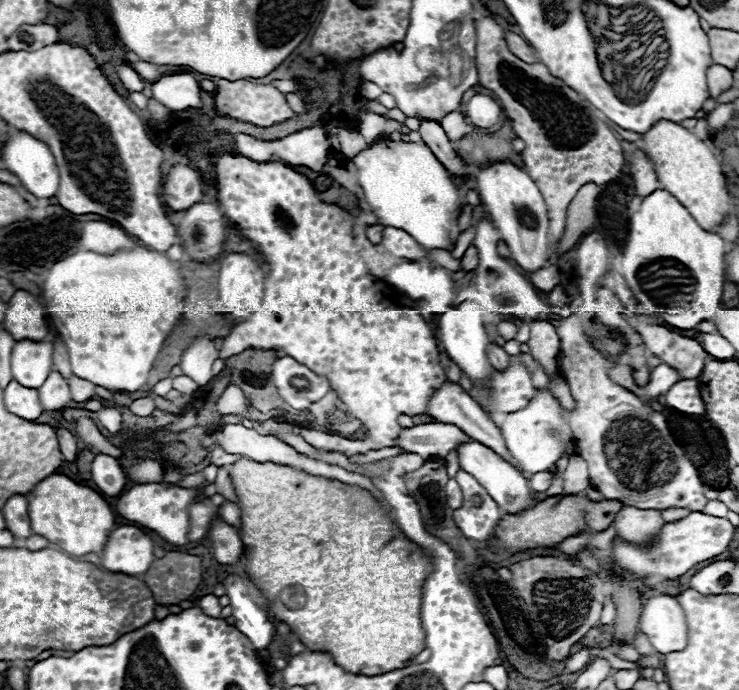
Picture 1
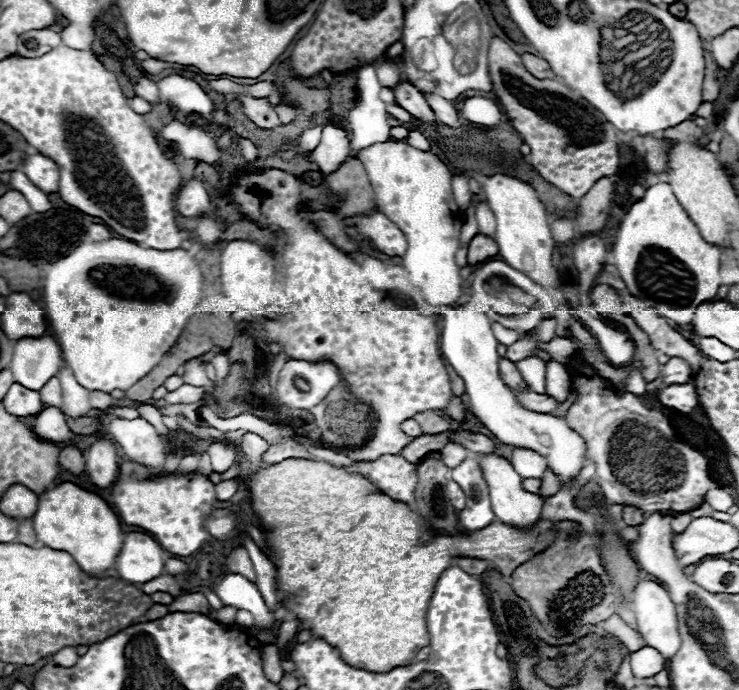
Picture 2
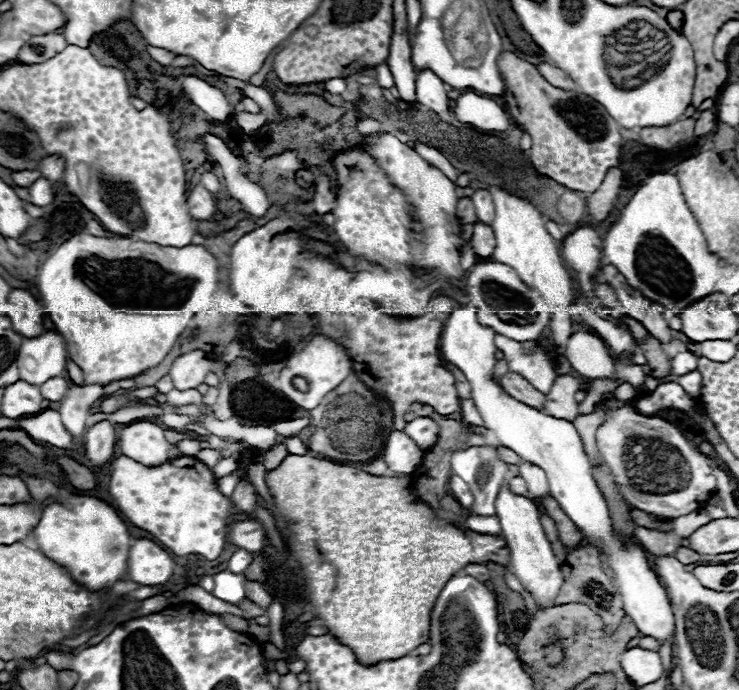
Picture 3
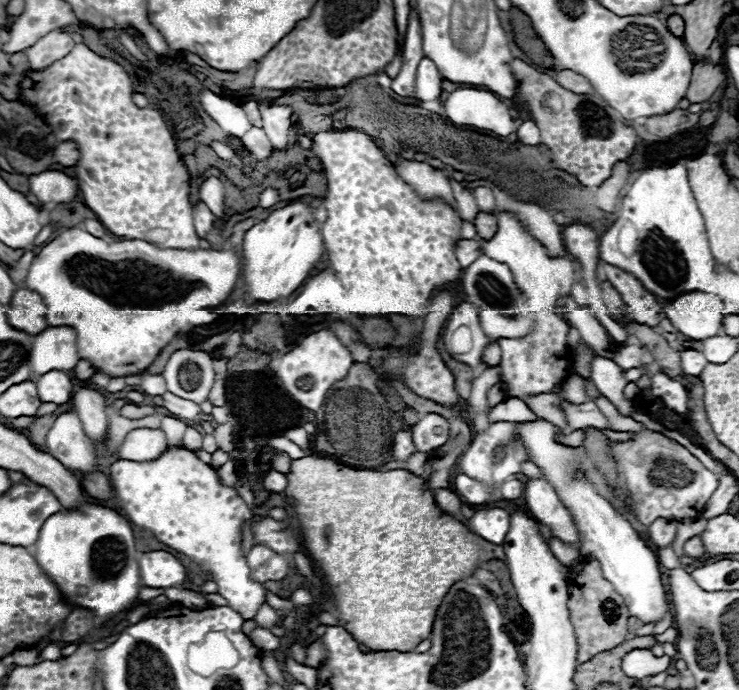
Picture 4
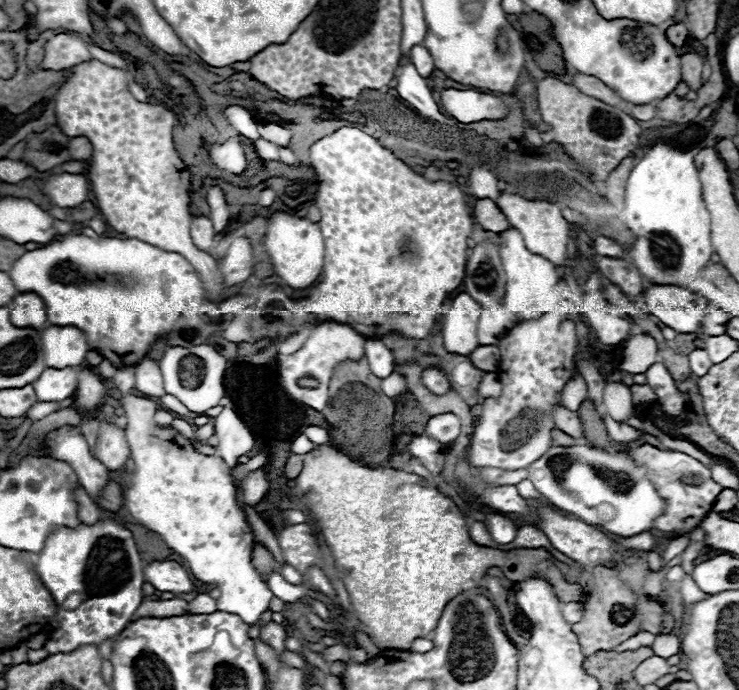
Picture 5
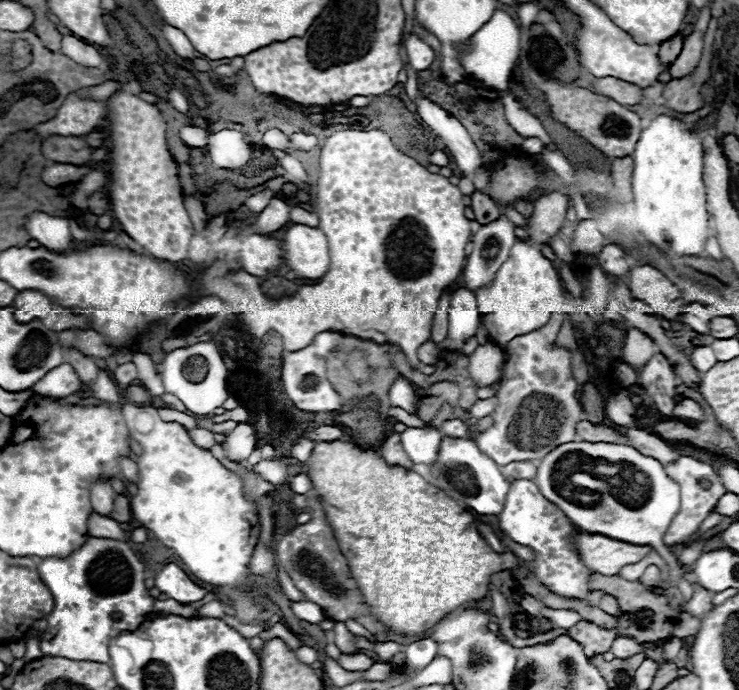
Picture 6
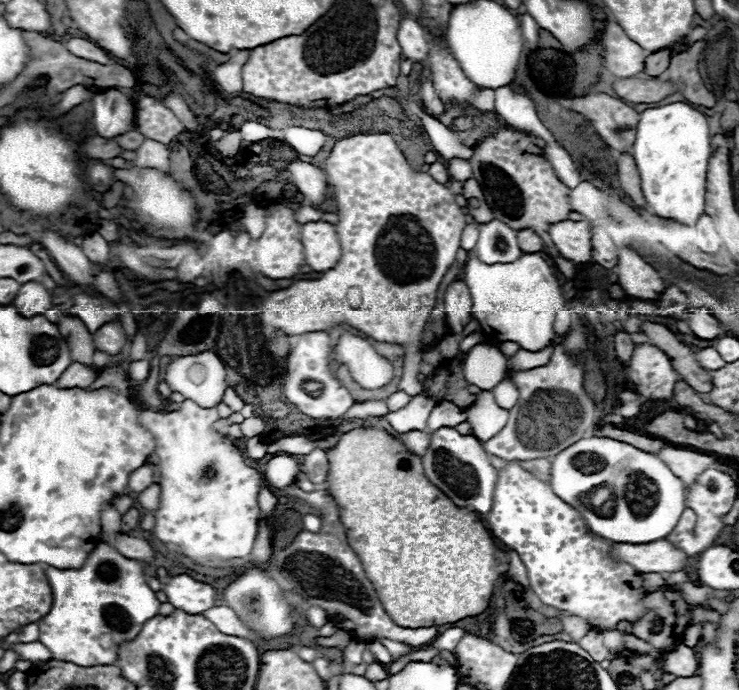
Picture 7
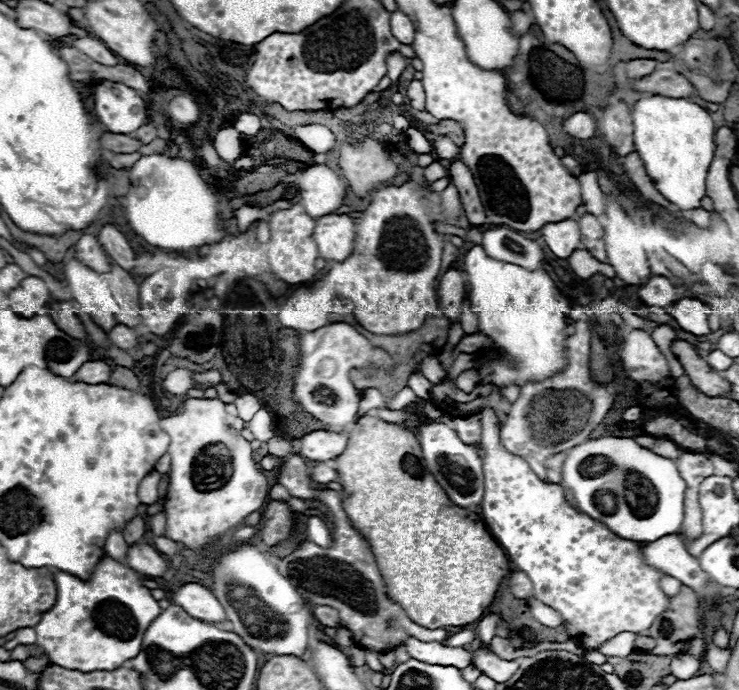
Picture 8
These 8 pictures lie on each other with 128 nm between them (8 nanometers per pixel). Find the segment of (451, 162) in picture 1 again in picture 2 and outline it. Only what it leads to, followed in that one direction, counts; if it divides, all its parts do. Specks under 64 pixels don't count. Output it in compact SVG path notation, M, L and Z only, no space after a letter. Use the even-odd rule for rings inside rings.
M400 82L400 84L394 88L394 92L396 92L396 102L398 102L404 110L408 110L414 118L418 118L418 120L422 120L422 122L426 122L426 124L430 124L430 126L436 124L434 112L430 110L430 106L426 104L422 92L420 92L416 86L412 86L410 82Z

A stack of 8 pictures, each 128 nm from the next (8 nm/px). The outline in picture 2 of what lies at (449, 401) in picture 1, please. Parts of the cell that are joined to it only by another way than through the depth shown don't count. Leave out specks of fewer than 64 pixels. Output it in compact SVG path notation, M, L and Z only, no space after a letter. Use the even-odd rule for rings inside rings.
M452 398L452 402L450 402L450 406L444 410L450 418L454 418L454 420L458 420L458 422L462 422L464 418L466 418L466 408L462 406L462 400L460 398Z

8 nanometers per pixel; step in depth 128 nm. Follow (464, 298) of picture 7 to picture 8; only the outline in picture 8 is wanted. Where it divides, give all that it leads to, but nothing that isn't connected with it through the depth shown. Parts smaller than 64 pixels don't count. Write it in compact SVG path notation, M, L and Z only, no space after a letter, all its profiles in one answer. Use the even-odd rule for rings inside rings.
M448 268L438 280L438 300L440 308L452 322L462 314L462 298L464 298L464 280L462 272L456 268Z

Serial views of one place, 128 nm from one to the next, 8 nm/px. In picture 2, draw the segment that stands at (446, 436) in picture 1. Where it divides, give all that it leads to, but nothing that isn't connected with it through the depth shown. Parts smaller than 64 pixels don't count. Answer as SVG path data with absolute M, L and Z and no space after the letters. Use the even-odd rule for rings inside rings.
M456 430L456 438L452 442L462 444L468 450L478 454L496 454L496 442L484 434L468 434L468 432Z

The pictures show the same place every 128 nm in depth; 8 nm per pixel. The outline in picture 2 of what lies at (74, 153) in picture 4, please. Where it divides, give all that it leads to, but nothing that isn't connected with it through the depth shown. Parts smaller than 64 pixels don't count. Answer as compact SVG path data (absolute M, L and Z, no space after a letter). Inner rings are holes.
M34 154L34 156L28 156L24 162L22 162L22 172L30 178L32 184L36 184L40 190L44 190L46 194L50 192L56 192L58 190L58 180L60 180L60 172L58 172L58 166L42 156L42 154Z

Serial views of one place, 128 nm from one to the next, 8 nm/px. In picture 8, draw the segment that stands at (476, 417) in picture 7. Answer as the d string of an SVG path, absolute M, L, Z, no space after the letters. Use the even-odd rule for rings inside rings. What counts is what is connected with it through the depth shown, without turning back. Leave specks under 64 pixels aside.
M490 408L476 416L484 426L484 436L479 445L482 448L480 456L484 470L484 498L480 502L482 518L494 540L504 546L516 568L526 572L532 580L532 598L556 610L562 616L562 626L570 640L574 640L584 650L596 650L620 632L640 634L642 630L648 630L656 616L670 608L670 598L660 588L664 572L646 564L642 548L636 542L618 538L602 522L572 508L564 496L560 496L560 484L548 484L540 480L524 458L504 450L498 438L498 420Z

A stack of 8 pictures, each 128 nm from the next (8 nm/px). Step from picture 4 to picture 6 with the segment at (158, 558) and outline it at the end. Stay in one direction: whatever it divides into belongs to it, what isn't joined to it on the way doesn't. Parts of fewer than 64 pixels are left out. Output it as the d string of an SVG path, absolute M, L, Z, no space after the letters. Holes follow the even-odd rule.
M176 564L164 566L162 572L156 576L154 586L156 586L160 592L168 594L168 598L172 598L172 600L176 600L176 602L180 602L180 604L200 602L200 600L208 594L208 590L200 588L198 584L194 584L194 582L190 580L190 576L188 576L182 568L178 568Z

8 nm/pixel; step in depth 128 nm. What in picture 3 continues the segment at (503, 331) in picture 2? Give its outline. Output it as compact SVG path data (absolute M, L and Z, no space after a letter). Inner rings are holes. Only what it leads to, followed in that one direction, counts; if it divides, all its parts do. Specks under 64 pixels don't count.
M496 334L494 344L498 350L504 352L510 372L522 374L522 378L540 392L548 392L552 388L552 382L558 376L554 370L554 360L558 358L554 348L536 346L532 354L524 354L520 342L514 342L502 334Z

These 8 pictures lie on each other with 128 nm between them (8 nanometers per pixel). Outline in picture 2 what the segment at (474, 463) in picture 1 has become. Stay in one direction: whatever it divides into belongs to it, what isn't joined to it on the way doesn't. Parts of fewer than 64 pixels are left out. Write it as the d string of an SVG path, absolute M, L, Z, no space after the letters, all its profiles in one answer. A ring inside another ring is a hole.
M484 454L482 468L484 468L484 478L488 482L488 488L490 488L490 502L492 502L492 510L496 514L496 520L502 524L514 526L514 528L522 528L522 530L534 528L540 520L540 510L542 510L544 498L522 490L522 478L516 474L512 464L508 460L504 460L502 456Z

